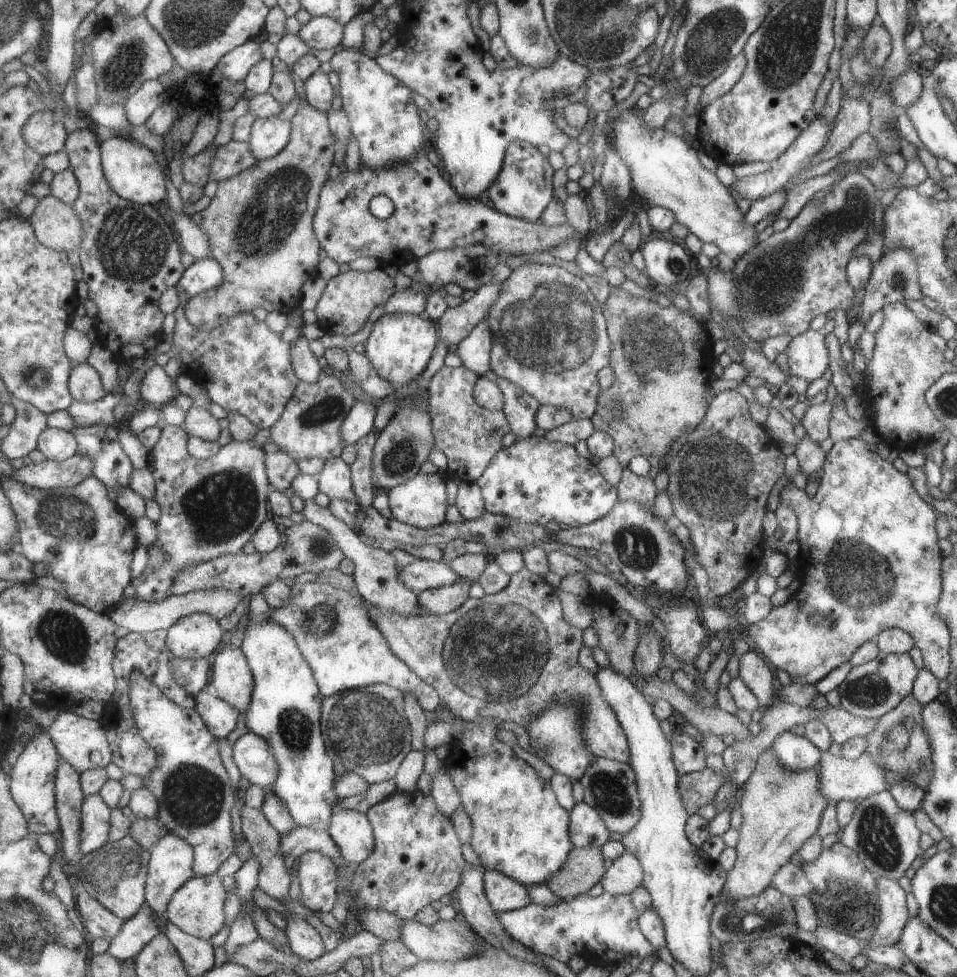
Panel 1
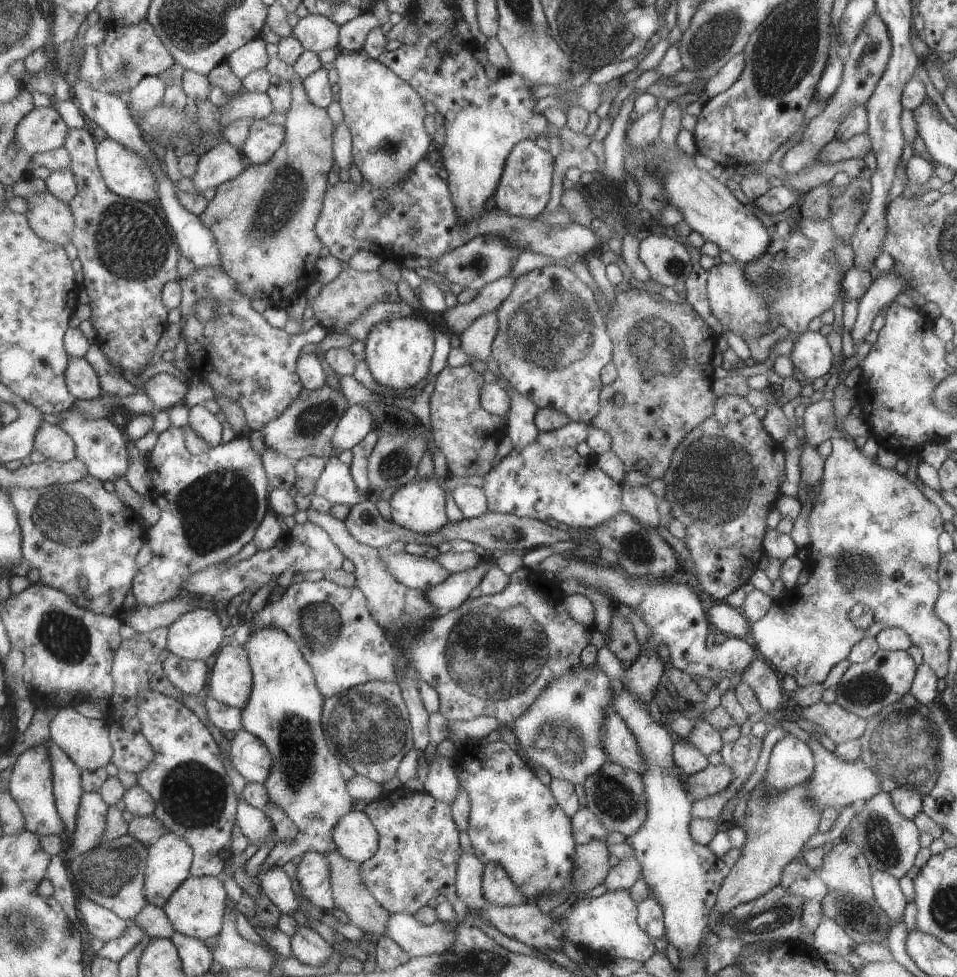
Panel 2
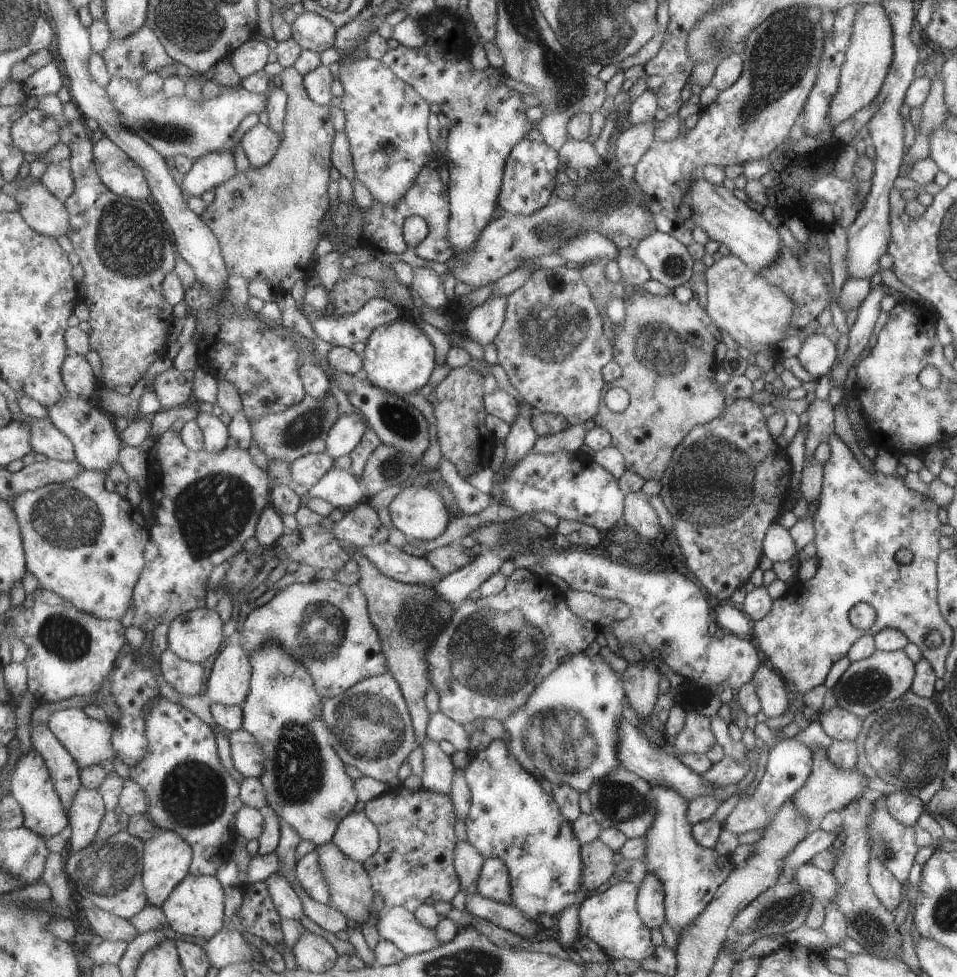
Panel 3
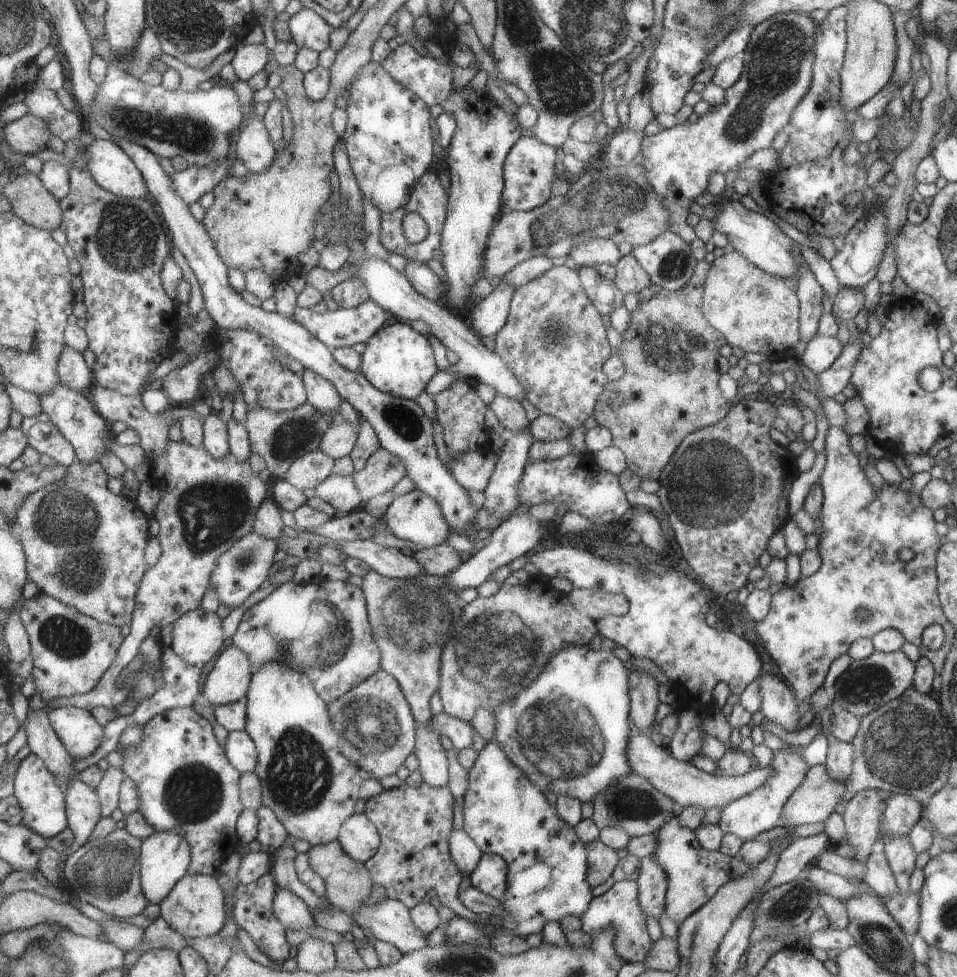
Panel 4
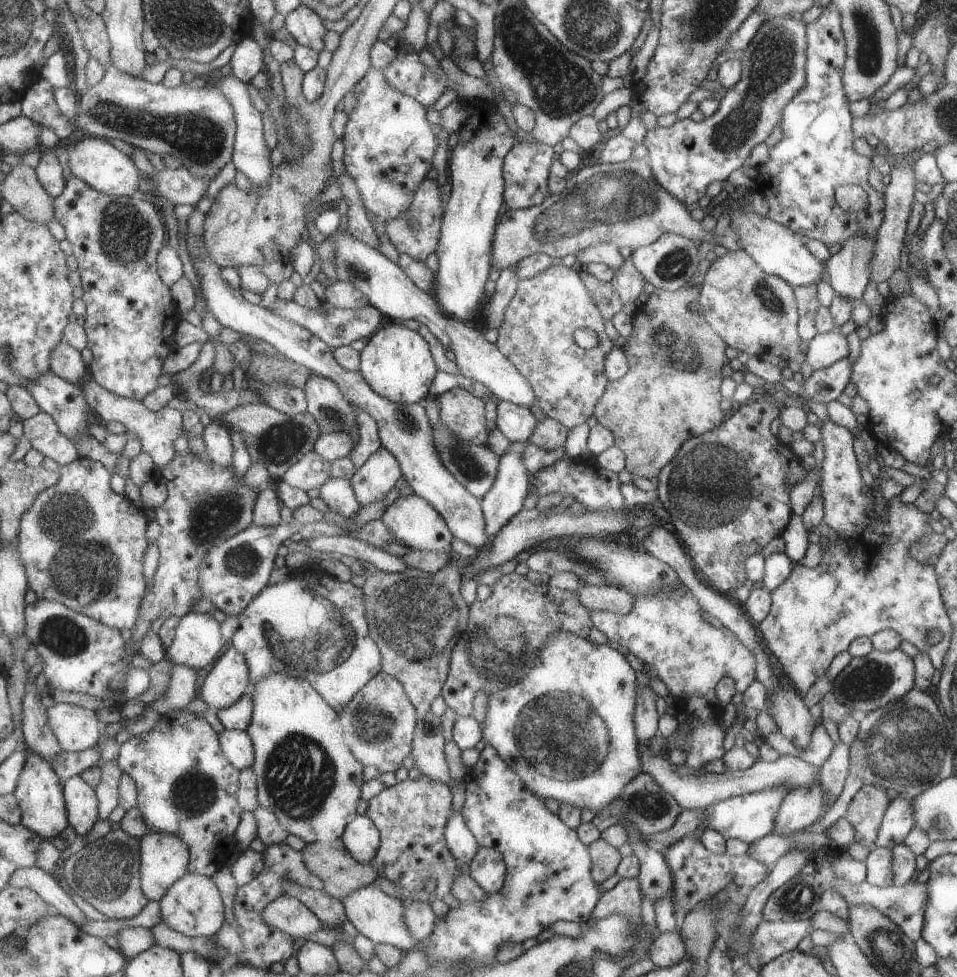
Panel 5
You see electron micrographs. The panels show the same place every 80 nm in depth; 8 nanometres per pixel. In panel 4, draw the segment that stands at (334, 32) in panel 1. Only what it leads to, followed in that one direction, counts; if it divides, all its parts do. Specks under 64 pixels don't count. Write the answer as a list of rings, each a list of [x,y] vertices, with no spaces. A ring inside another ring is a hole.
[[[301,9],[290,15],[288,24],[292,41],[298,48],[305,47],[315,53],[320,53],[329,47],[329,34],[334,29],[312,10]]]

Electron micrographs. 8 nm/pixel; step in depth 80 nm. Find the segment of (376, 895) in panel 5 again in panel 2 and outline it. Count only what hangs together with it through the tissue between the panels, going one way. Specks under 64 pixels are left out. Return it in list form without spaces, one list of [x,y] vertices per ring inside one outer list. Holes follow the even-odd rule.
[[[405,912],[389,913],[383,937],[391,938],[409,957],[443,954],[455,944],[455,930],[447,930],[443,922],[437,920],[431,925],[415,921]]]

